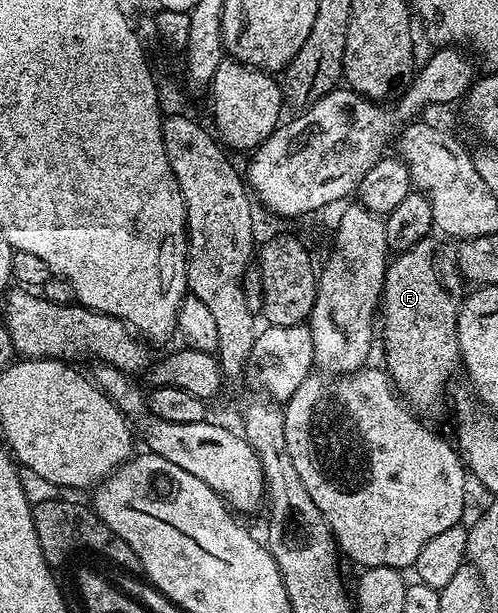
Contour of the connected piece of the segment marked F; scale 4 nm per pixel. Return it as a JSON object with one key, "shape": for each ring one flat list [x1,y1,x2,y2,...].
{"shape":[[426,238,418,241,417,244,411,246,406,252,398,252,390,259,389,266,385,270,385,285,381,291,381,302,379,305,379,324,385,327,385,364,384,371,388,372,389,379,393,381,398,393,403,397,406,404,413,409,414,412,422,417,428,418,432,412,437,412,444,402,445,383,449,380,449,375,453,372,453,367,458,367,461,351,459,350,459,338,457,337,457,319,459,318,459,310,463,299,463,291,461,292,461,284,463,285,463,277,456,259,453,260,447,253,441,249,442,241,440,239]]}

